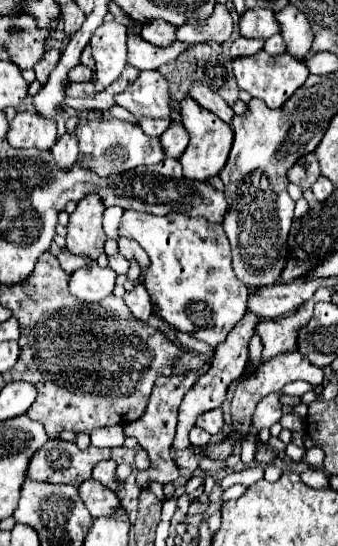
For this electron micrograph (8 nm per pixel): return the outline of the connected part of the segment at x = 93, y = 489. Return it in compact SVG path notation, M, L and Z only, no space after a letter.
M87 479L79 485L79 497L93 517L109 515L109 511L113 511L113 507L119 503L117 495L95 479Z

